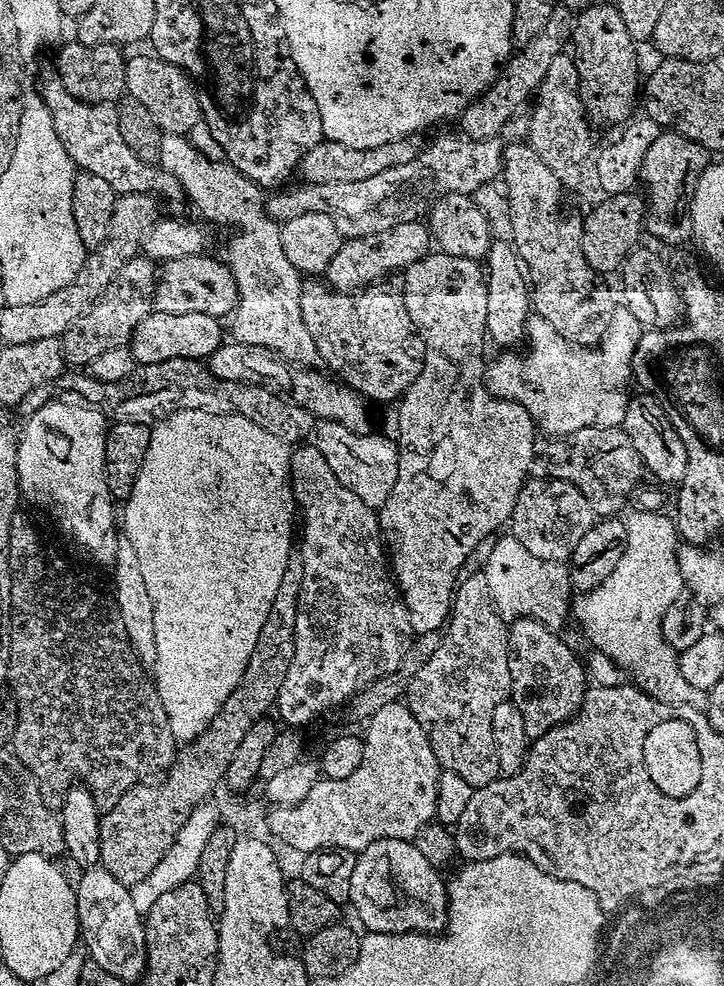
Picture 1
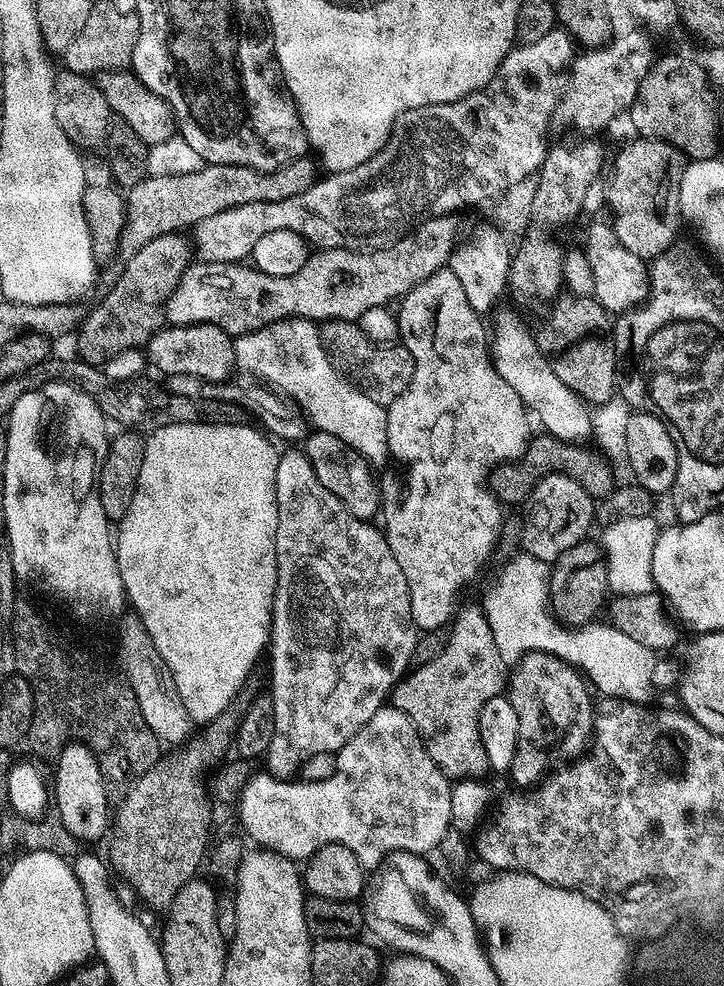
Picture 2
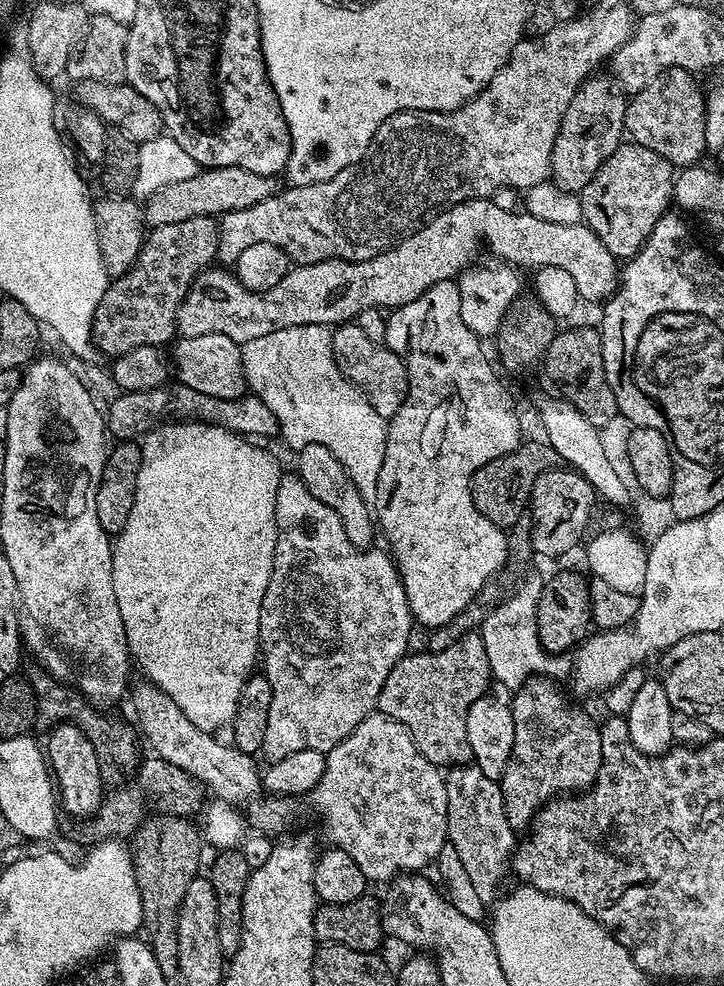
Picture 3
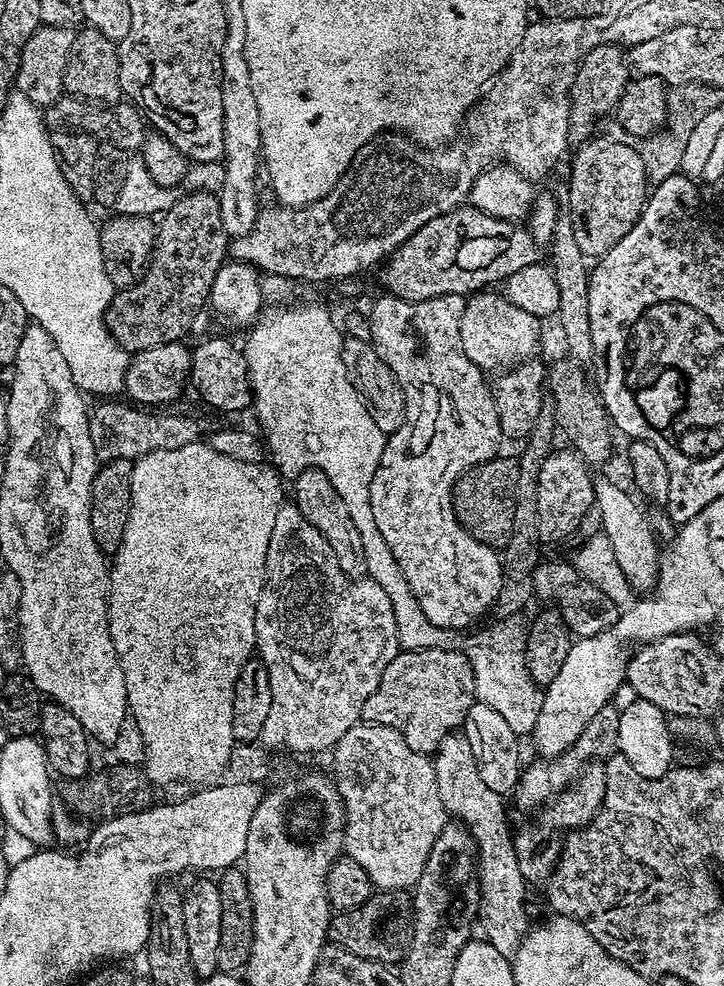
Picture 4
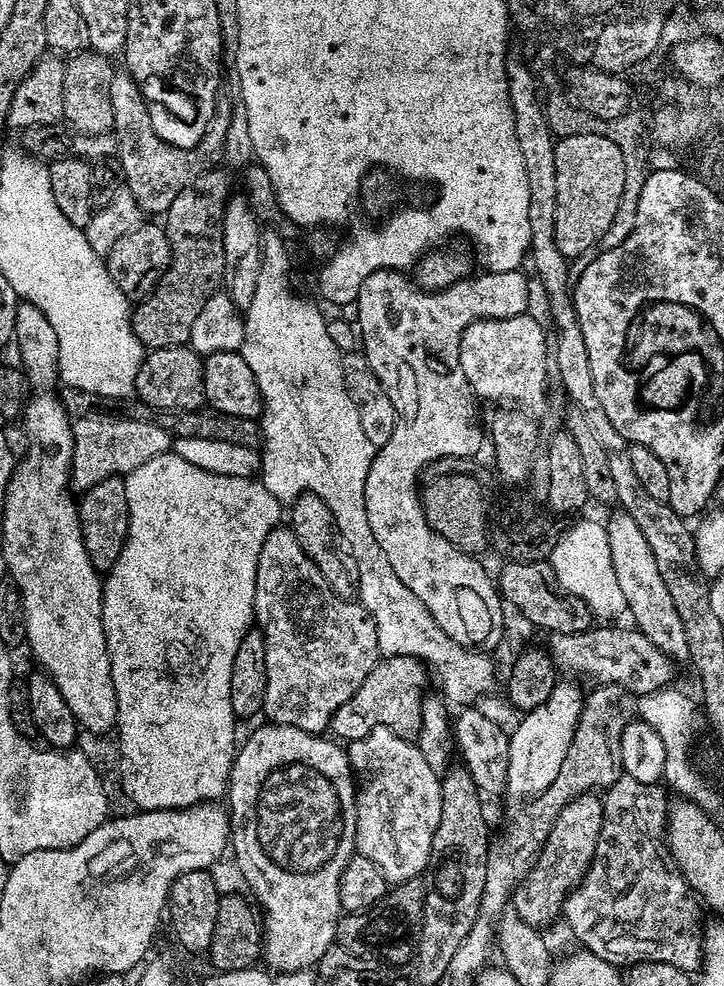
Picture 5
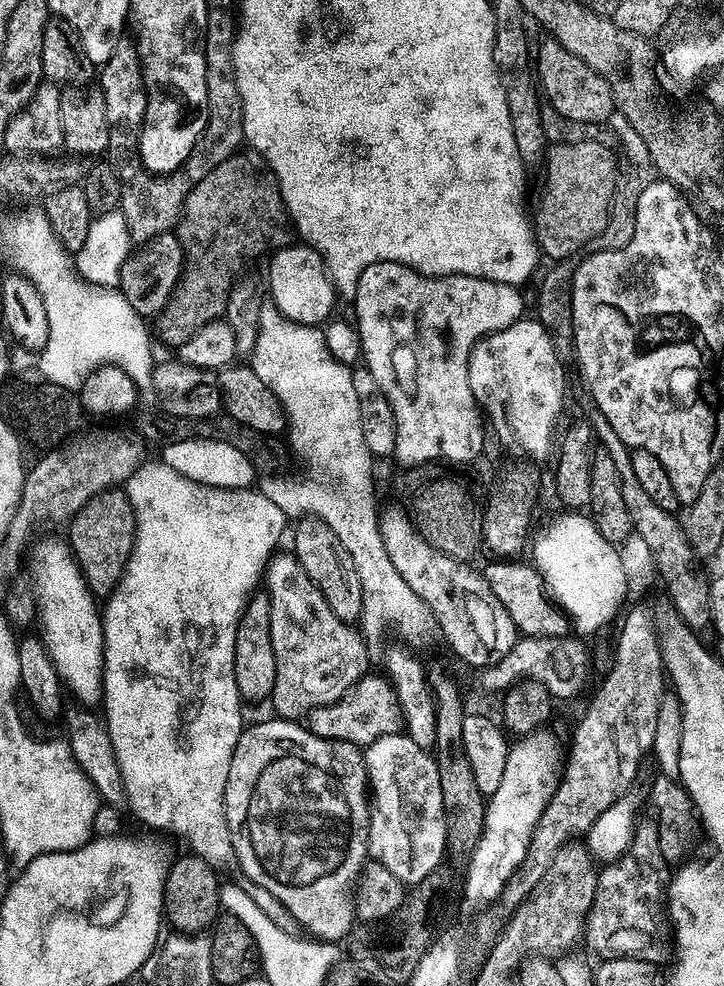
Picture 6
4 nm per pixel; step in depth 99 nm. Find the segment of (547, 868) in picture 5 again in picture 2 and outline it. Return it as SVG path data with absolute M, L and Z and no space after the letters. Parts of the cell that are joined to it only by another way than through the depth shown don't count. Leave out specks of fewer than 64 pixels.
M549 652L525 653L520 660L511 665L507 673L506 695L510 706L514 706L514 714L518 714L518 722L514 726L517 748L510 772L518 781L526 783L523 785L530 786L540 782L545 773L549 771L548 763L551 762L552 756L558 756L562 752L558 744L587 745L591 741L594 715L593 693L590 691L587 679L562 658Z

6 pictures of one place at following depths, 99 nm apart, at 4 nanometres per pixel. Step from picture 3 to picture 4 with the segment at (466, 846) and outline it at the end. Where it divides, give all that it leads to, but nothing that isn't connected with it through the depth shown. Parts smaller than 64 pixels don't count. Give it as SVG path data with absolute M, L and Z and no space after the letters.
M457 730L439 743L432 758L435 782L445 813L467 829L476 844L477 876L479 878L478 923L484 928L484 938L503 956L513 957L530 930L526 912L528 885L522 878L508 826L505 800L501 793L490 789L483 781L474 760L474 752L463 731Z

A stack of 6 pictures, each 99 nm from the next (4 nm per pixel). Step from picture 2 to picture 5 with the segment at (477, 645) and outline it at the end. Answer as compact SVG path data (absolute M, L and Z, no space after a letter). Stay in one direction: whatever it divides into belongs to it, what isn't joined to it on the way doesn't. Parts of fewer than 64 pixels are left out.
M412 656L383 657L374 666L374 670L370 670L366 682L332 716L331 735L341 741L351 742L358 738L366 738L366 734L370 734L376 728L385 728L394 734L398 734L403 740L415 741L420 735L420 717L423 713L426 699L424 687L428 684L428 676L430 680L429 669L422 660L415 660Z

